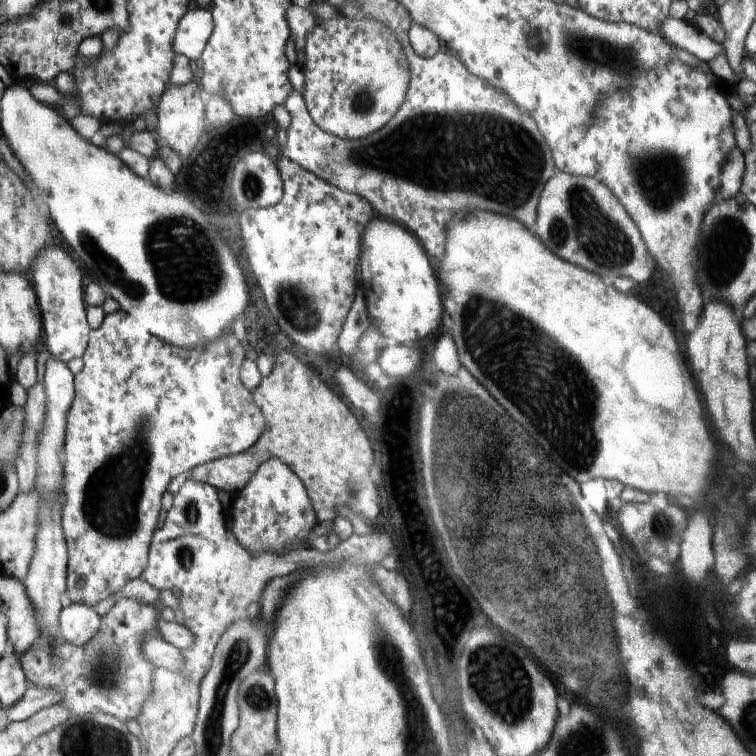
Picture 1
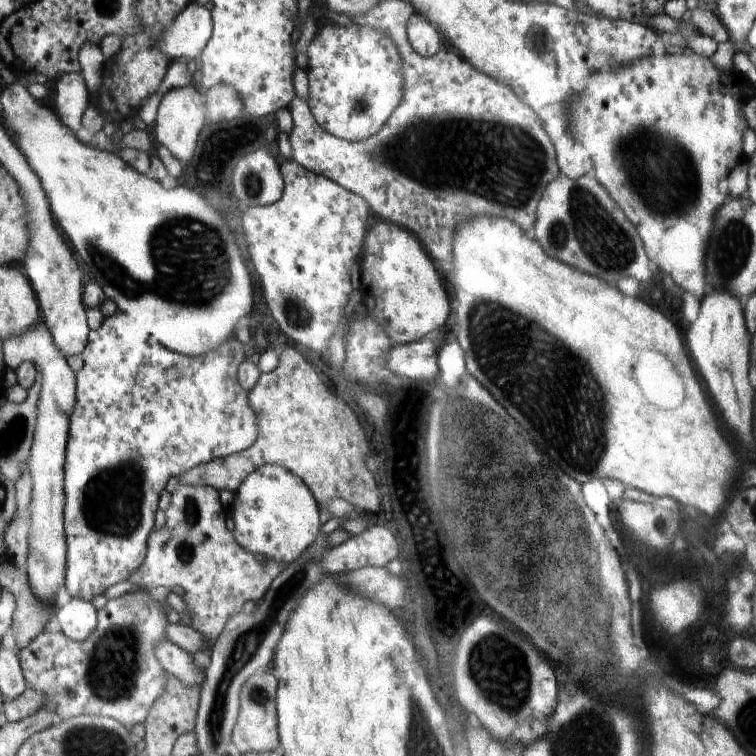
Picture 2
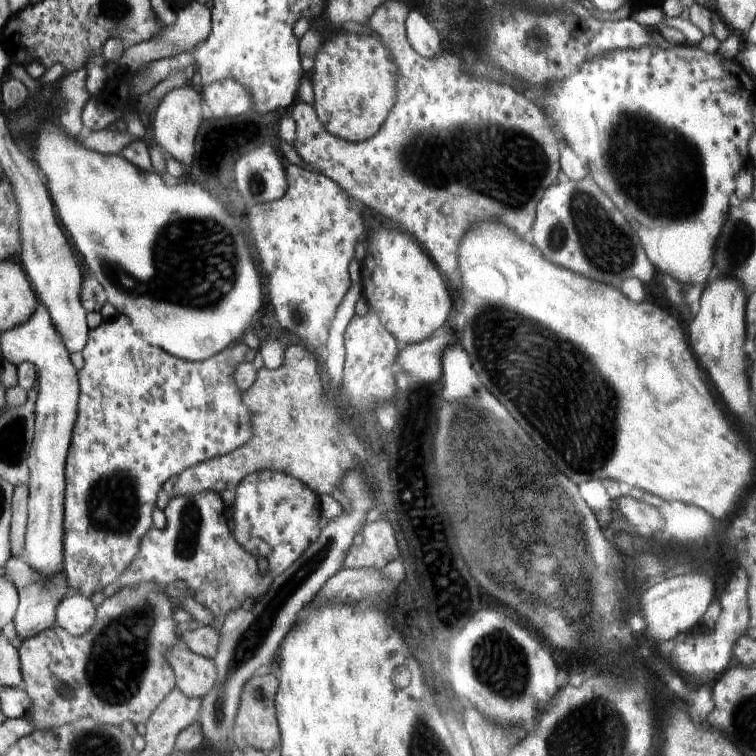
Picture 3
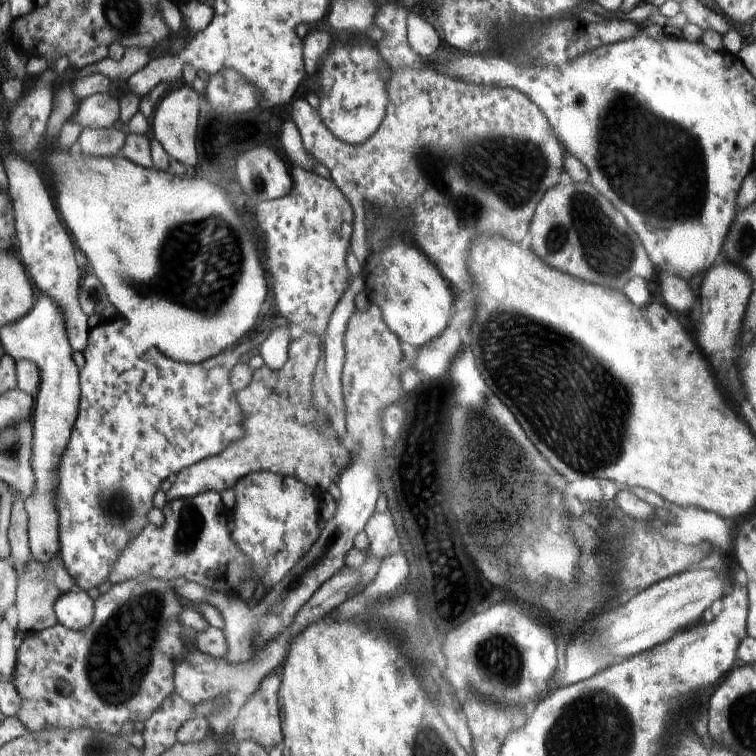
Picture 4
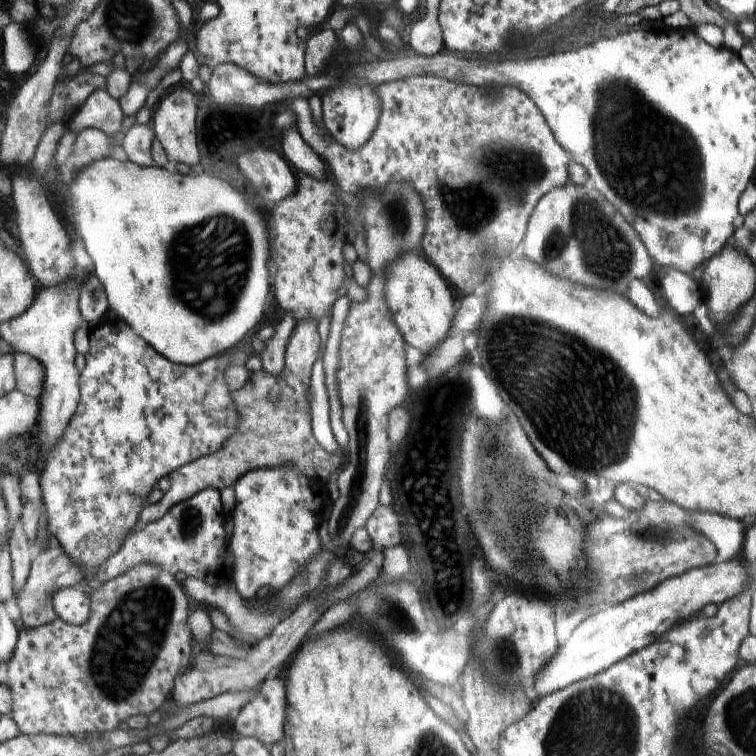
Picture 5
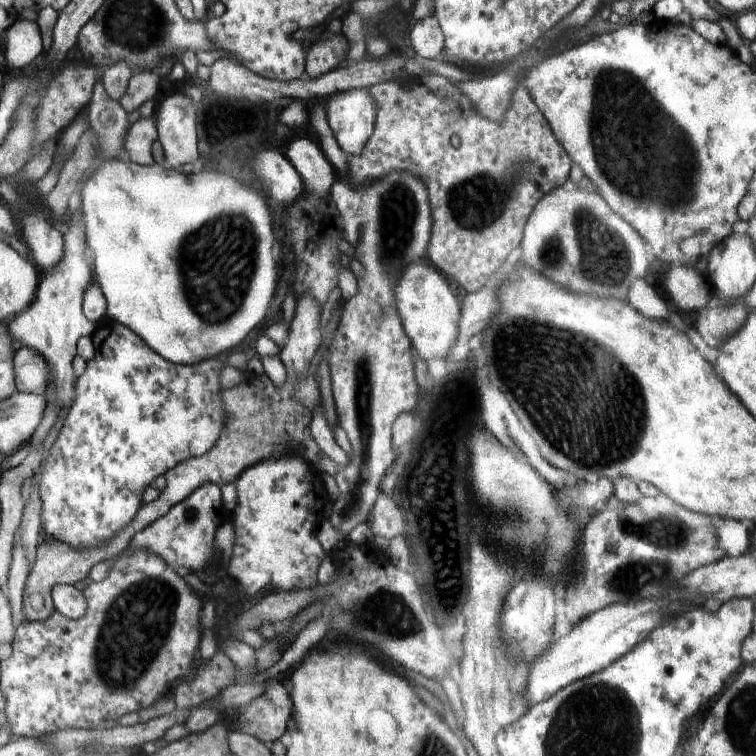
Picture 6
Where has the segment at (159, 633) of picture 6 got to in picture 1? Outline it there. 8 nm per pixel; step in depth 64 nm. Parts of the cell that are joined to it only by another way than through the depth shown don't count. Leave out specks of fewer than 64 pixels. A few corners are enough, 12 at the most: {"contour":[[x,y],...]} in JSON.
{"contour":[[121,598],[86,646],[41,636],[28,680],[73,716],[138,719],[159,604]]}

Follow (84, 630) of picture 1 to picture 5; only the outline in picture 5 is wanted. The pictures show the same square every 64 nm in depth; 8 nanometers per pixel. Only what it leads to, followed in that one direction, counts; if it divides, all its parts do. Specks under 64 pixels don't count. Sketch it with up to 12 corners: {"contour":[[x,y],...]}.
{"contour":[[78,588],[55,596],[56,612],[68,624],[92,618],[92,598]]}

